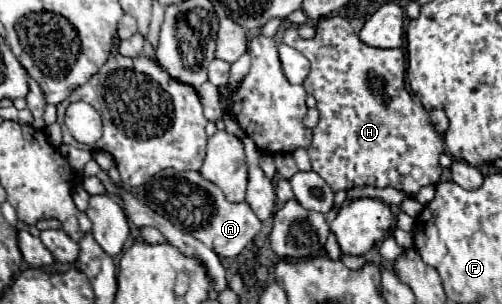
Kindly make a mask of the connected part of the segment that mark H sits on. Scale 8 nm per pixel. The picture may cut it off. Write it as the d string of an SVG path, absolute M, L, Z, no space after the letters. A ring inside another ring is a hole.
M341 16L319 18L313 22L313 26L317 32L309 40L303 40L295 28L285 30L285 44L297 48L311 62L311 72L303 82L303 88L311 88L319 110L319 124L313 128L313 140L307 148L311 168L333 188L333 192L371 184L377 188L393 186L407 194L417 194L423 186L437 184L441 176L439 156L443 152L443 138L431 124L429 112L423 108L423 104L411 98L411 94L405 90L403 52L363 44L353 32L351 24Z

